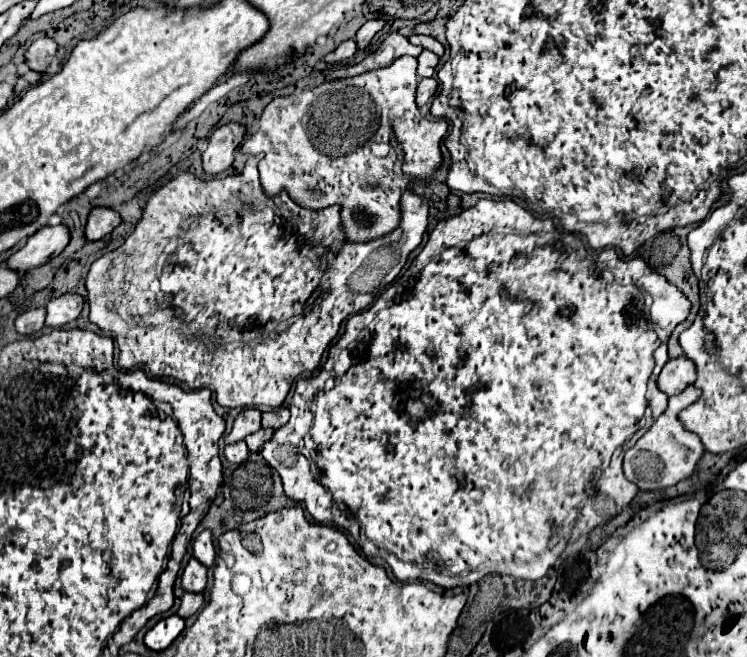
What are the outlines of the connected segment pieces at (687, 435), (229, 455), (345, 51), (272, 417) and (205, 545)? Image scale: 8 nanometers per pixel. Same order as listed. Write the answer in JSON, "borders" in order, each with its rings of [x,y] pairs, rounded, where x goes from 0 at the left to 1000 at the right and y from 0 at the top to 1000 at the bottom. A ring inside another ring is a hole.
{"borders":[[[[929,584],[918,588],[910,600],[897,603],[894,624],[876,642],[876,648],[843,685],[838,685],[835,721],[857,746],[886,746],[886,743],[902,740],[913,731],[921,731],[932,718],[934,703],[945,691],[945,682],[934,664],[929,664],[926,658],[921,658],[916,651],[908,630],[916,621],[921,621],[924,615],[929,615],[934,609],[934,603],[937,603],[937,597]],[[843,712],[846,712],[846,718],[843,718]]],[[[324,670],[324,673],[316,673],[316,676],[308,676],[308,679],[303,679],[303,685],[300,685],[300,694],[303,694],[303,700],[305,700],[305,703],[324,706],[324,703],[327,703],[327,700],[335,694],[335,685],[332,685],[329,673]]],[[[463,61],[463,64],[458,64],[447,79],[436,82],[434,91],[436,91],[439,97],[452,97],[452,94],[458,94],[458,91],[471,88],[474,82],[477,82],[477,64],[474,64],[474,61]]],[[[369,621],[361,627],[351,630],[351,651],[375,651],[388,639],[388,624],[386,621]]],[[[270,807],[262,819],[260,819],[260,831],[257,831],[257,843],[260,849],[265,849],[273,861],[284,865],[289,855],[289,834],[284,825],[284,807]]]]}

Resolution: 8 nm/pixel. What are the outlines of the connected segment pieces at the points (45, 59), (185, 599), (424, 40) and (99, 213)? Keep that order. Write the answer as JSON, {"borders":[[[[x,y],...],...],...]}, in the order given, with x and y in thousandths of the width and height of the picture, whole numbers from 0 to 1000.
{"borders":[[[[59,55],[48,64],[43,64],[43,70],[35,76],[35,97],[48,107],[48,110],[62,110],[62,104],[67,100],[70,85],[78,79],[78,67],[75,61]]],[[[249,901],[244,907],[244,919],[238,925],[238,938],[252,941],[252,938],[262,935],[270,922],[273,922],[273,907],[268,901]]],[[[554,52],[554,55],[549,55],[546,61],[549,61],[552,67],[557,67],[557,70],[565,70],[565,73],[570,73],[570,76],[584,79],[586,85],[594,82],[594,70],[592,70],[584,58],[578,58],[578,55],[560,55],[560,52]]],[[[129,314],[120,323],[118,338],[115,338],[115,362],[118,365],[134,365],[134,362],[145,359],[161,338],[163,338],[163,332],[153,317]]]]}

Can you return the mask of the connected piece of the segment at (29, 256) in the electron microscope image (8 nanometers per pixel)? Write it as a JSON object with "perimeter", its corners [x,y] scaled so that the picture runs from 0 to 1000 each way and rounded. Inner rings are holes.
{"perimeter":[[[75,341],[75,344],[59,344],[51,353],[46,353],[24,384],[19,384],[8,405],[16,411],[35,414],[40,408],[56,405],[64,396],[75,393],[94,368],[94,350],[88,341]]]}

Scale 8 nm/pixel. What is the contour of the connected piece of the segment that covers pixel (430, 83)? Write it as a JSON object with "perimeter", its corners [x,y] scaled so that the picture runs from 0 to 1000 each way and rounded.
{"perimeter":[[[565,119],[562,128],[560,128],[560,152],[557,155],[562,161],[570,161],[584,146],[584,137],[586,137],[584,119]]]}

